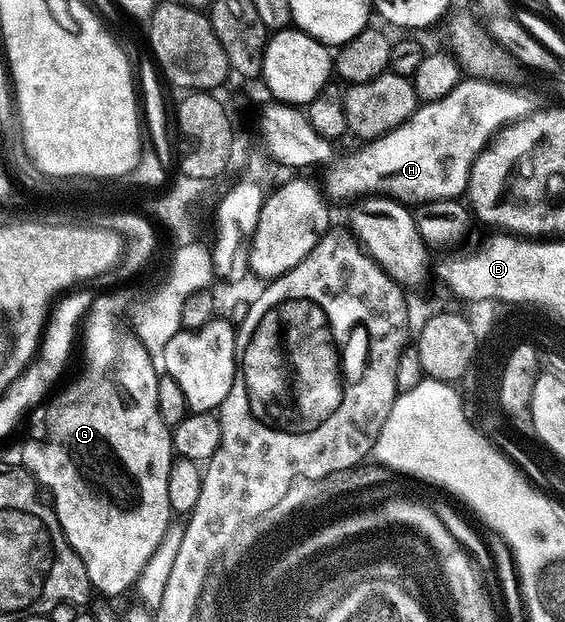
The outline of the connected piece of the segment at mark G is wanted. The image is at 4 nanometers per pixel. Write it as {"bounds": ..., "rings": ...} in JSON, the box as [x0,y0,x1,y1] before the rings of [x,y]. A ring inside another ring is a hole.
{"bounds":[21,294,173,596],"rings":[[[99,294],[94,297],[90,313],[85,319],[85,329],[83,332],[83,338],[85,334],[86,360],[83,374],[73,384],[69,385],[68,388],[63,389],[61,392],[59,390],[55,395],[52,395],[50,399],[46,401],[45,407],[47,406],[47,409],[45,409],[43,412],[43,437],[41,437],[40,440],[27,440],[24,442],[23,461],[21,461],[22,467],[26,469],[26,471],[30,472],[31,475],[35,477],[36,481],[38,481],[38,483],[42,485],[44,489],[46,489],[46,491],[47,488],[49,491],[51,491],[51,497],[49,496],[49,500],[55,509],[55,517],[59,520],[59,525],[65,534],[65,538],[69,542],[69,546],[73,546],[75,553],[79,555],[80,558],[82,558],[82,560],[85,562],[85,570],[89,574],[89,582],[91,583],[92,589],[94,589],[96,593],[104,592],[104,594],[107,596],[119,596],[122,594],[122,592],[130,593],[132,589],[134,589],[135,583],[139,581],[139,576],[142,574],[142,571],[145,570],[146,564],[151,558],[153,558],[153,554],[157,550],[161,541],[165,538],[168,528],[172,527],[173,524],[173,520],[171,520],[173,519],[173,513],[171,510],[171,503],[169,502],[169,474],[171,473],[171,465],[173,463],[173,449],[171,446],[172,429],[167,425],[167,423],[165,423],[165,421],[163,421],[161,414],[157,410],[157,382],[159,381],[160,373],[153,366],[153,362],[150,360],[150,354],[147,352],[145,346],[141,343],[138,337],[135,336],[135,333],[129,330],[126,323],[123,325],[122,322],[119,321],[119,316],[117,313],[115,313],[118,308],[118,302],[115,301],[111,296],[100,296]]]}

